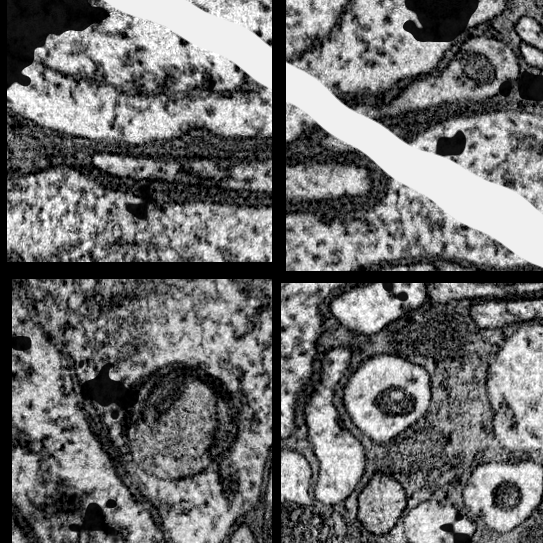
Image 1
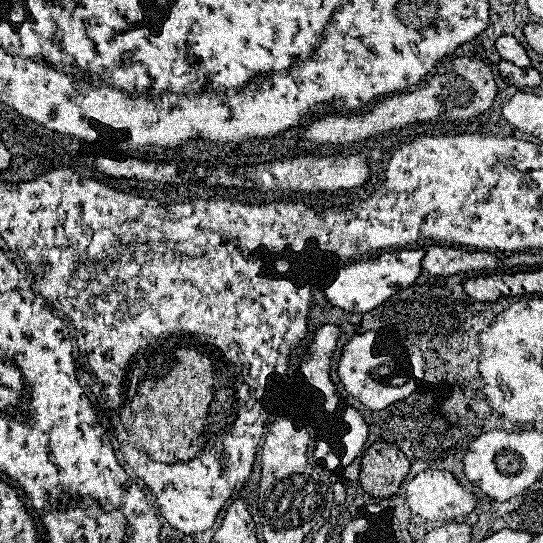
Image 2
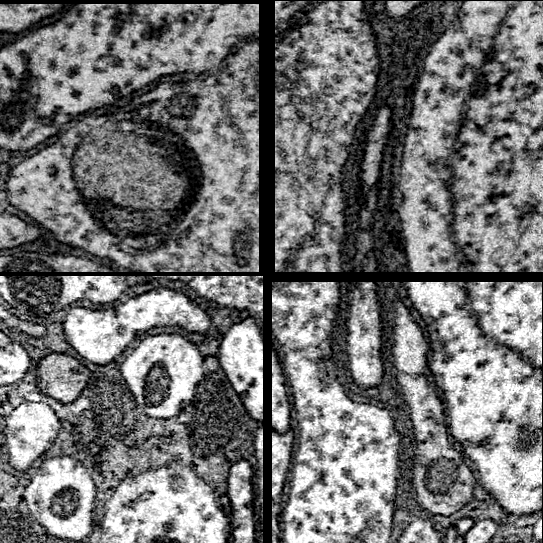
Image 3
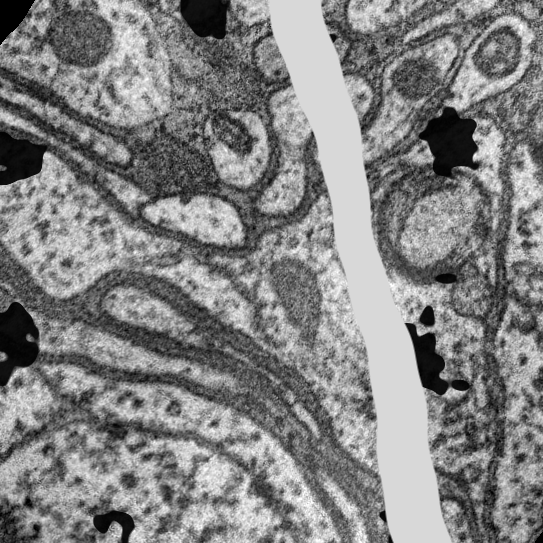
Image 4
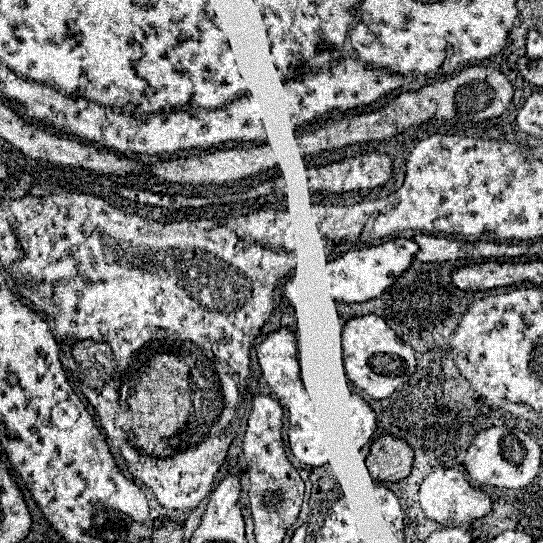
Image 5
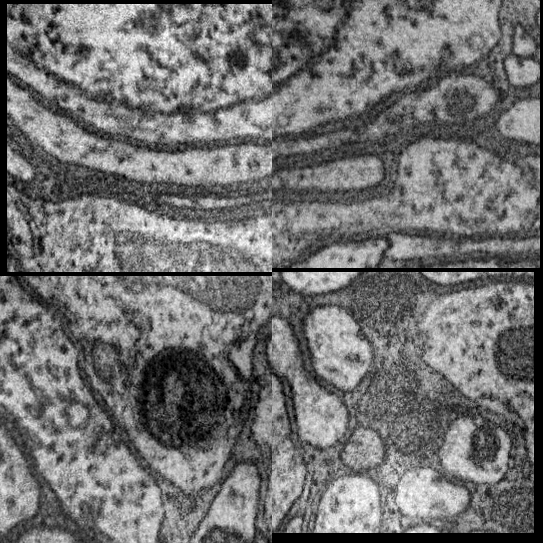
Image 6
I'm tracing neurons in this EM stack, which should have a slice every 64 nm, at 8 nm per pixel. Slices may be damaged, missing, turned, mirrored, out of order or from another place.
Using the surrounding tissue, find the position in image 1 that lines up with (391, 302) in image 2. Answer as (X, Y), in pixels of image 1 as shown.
(394, 323)

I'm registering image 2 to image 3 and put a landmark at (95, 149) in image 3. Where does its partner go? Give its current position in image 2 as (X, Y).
(152, 440)

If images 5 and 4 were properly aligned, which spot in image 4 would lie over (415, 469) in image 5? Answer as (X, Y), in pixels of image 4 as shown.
(262, 37)

